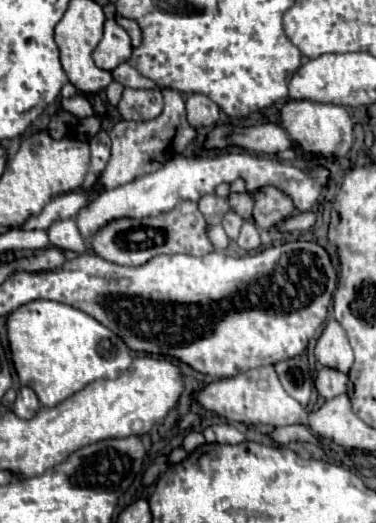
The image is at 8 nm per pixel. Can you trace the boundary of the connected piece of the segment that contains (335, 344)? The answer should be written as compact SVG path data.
M330 320L328 326L324 328L324 332L314 348L314 354L322 366L334 368L338 372L348 372L354 362L354 354L348 344L346 332L336 320Z

